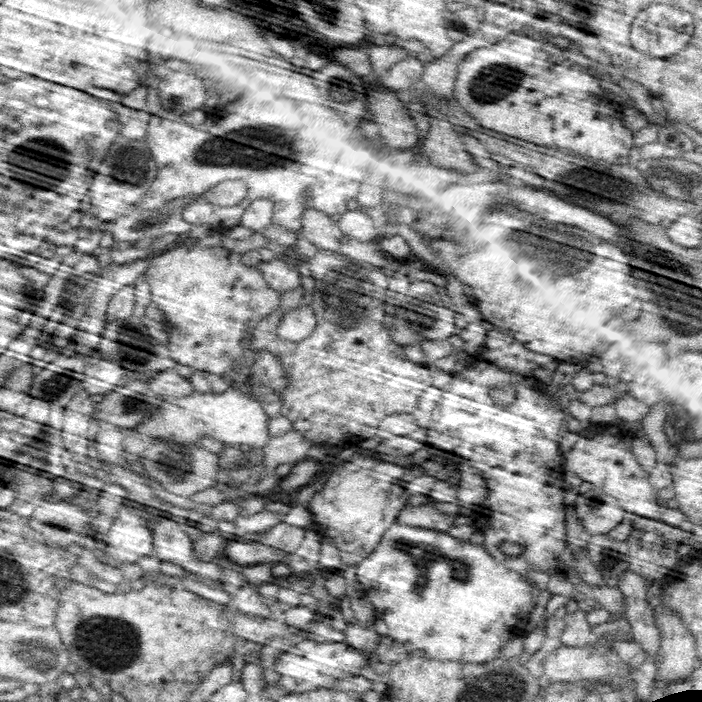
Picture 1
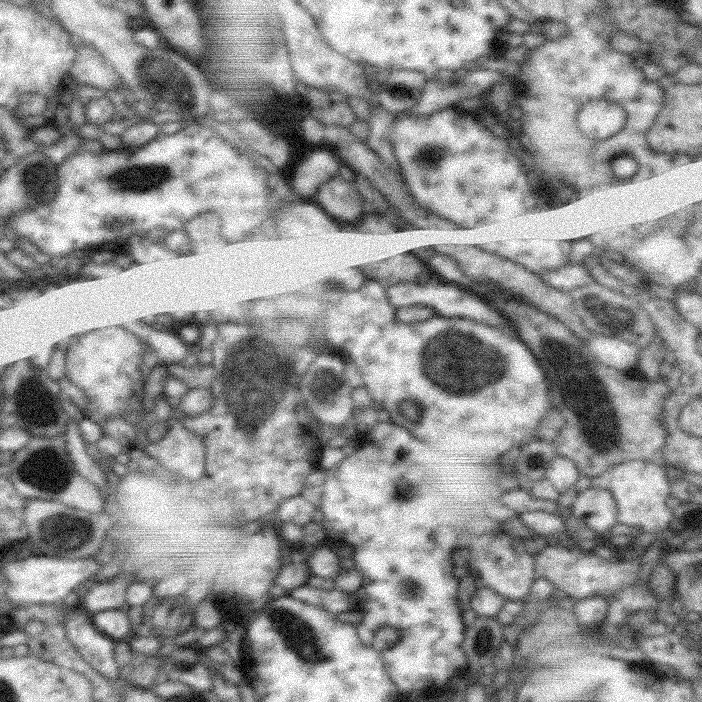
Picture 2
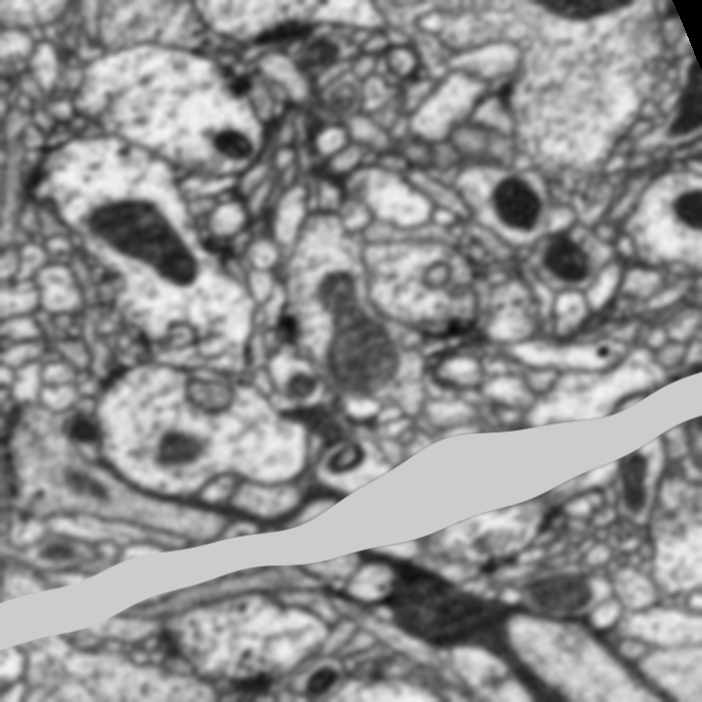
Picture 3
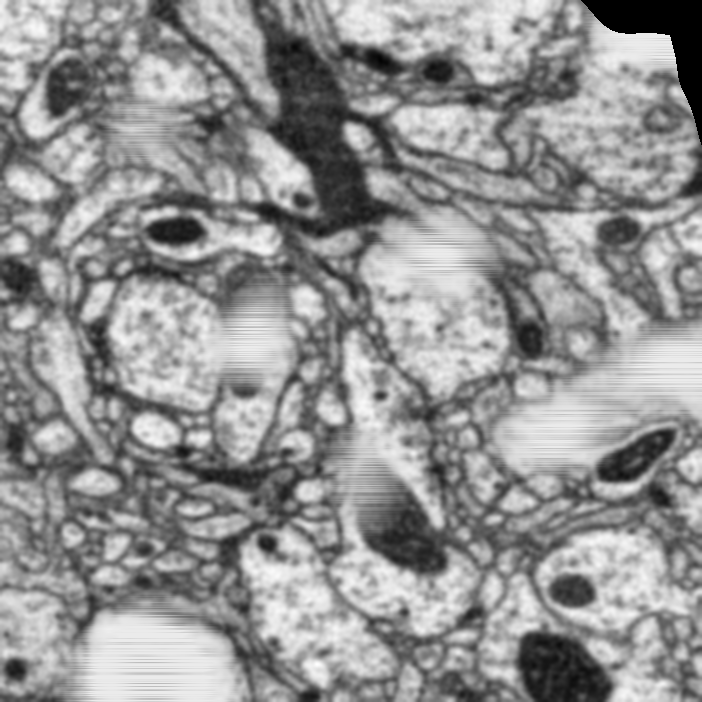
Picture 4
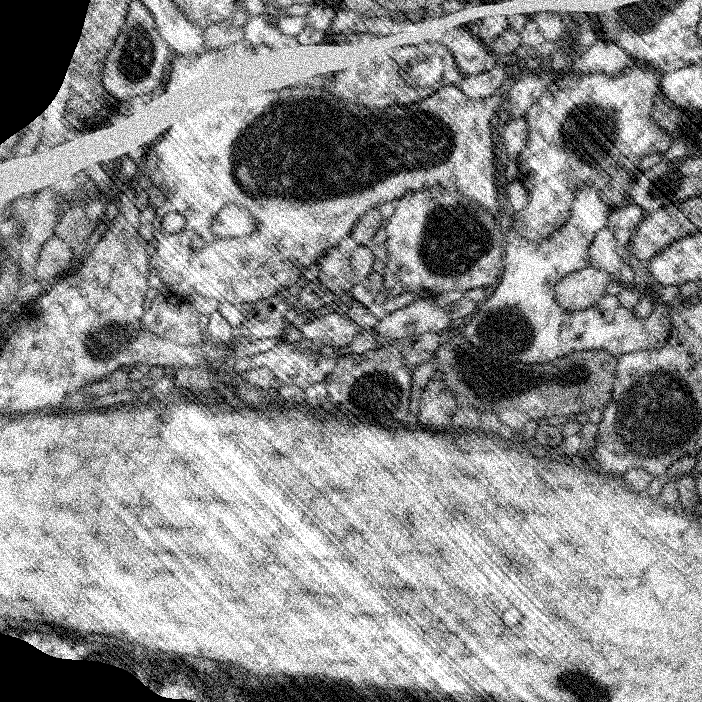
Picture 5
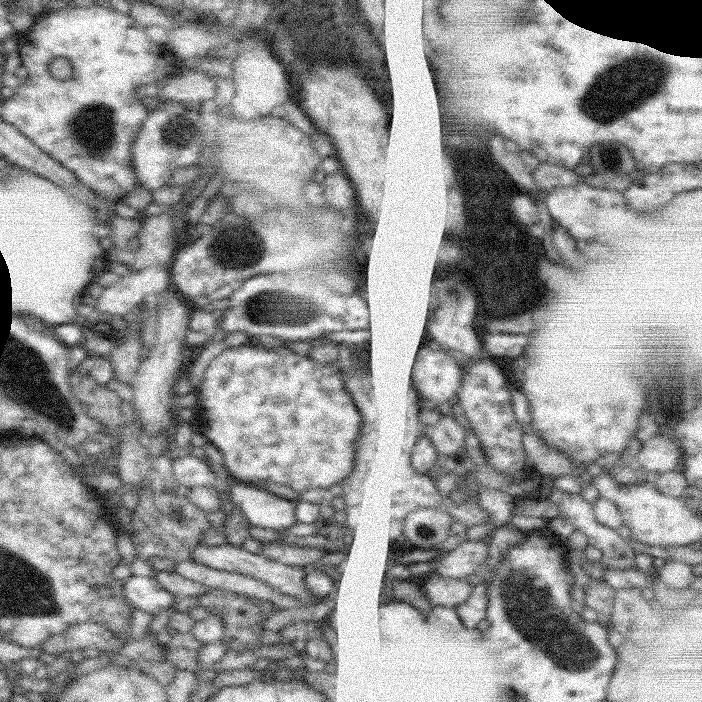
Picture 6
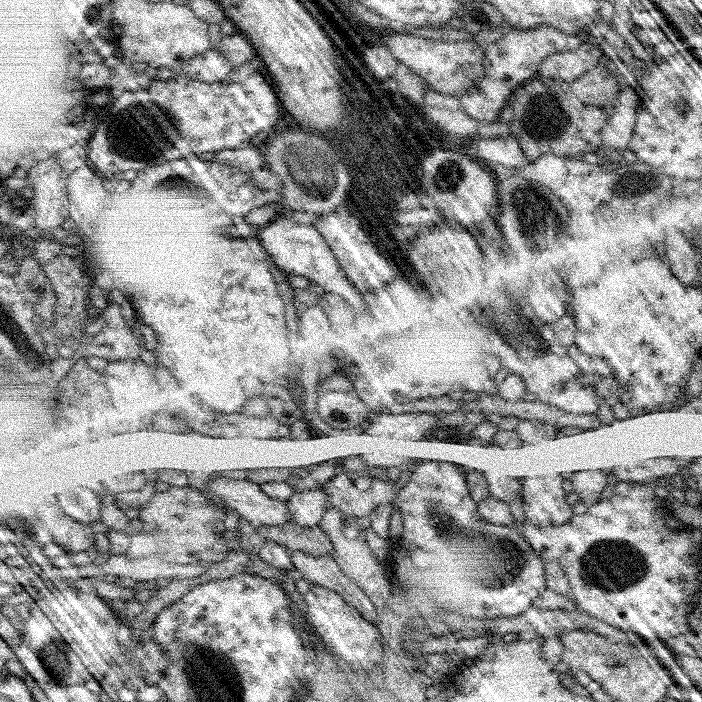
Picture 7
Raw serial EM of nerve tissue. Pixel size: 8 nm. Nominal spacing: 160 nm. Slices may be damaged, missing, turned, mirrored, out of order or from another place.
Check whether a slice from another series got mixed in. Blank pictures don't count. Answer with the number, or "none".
5

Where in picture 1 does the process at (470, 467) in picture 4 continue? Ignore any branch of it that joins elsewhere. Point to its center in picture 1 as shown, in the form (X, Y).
(605, 461)

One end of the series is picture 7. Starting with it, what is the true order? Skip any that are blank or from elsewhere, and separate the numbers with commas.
7, 6, 4, 3, 2, 1

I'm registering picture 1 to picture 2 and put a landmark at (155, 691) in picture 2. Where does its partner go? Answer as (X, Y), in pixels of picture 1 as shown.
(277, 620)

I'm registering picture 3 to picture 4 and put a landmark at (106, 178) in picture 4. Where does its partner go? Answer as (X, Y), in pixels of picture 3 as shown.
(545, 393)

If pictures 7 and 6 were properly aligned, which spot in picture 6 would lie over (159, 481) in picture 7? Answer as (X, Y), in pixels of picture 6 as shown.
(214, 570)

